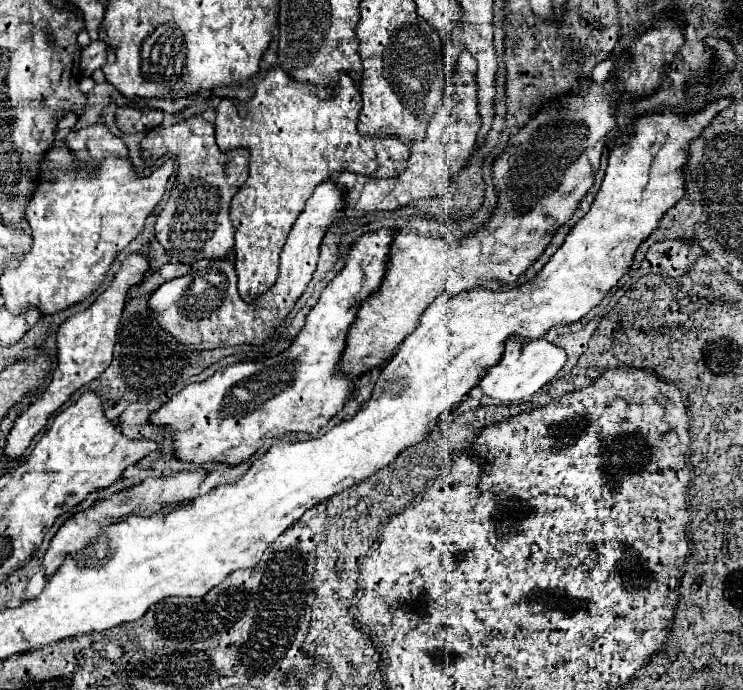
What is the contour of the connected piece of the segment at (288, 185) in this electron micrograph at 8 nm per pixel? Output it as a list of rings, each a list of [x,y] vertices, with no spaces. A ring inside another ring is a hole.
[[[270,70],[264,80],[256,84],[254,96],[246,102],[246,116],[238,114],[232,100],[224,98],[216,106],[216,142],[222,152],[232,148],[246,148],[250,152],[250,176],[240,186],[230,204],[230,220],[236,228],[236,274],[238,294],[244,302],[252,302],[274,286],[278,278],[278,260],[282,246],[292,230],[298,214],[304,210],[306,200],[314,194],[314,188],[326,180],[336,180],[338,174],[350,170],[356,174],[368,174],[372,178],[398,178],[406,170],[410,148],[400,138],[390,136],[360,136],[356,130],[360,114],[360,94],[348,74],[342,74],[334,96],[328,102],[316,100],[312,86],[296,84],[282,70]]]

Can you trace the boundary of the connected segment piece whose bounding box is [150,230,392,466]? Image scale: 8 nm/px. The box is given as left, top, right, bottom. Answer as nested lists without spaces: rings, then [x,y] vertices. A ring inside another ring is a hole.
[[[388,230],[364,234],[356,240],[344,270],[326,286],[326,290],[322,290],[318,304],[310,310],[306,318],[306,326],[286,352],[274,358],[266,358],[264,362],[238,362],[234,366],[218,370],[206,382],[186,386],[182,392],[172,396],[164,406],[160,406],[156,412],[150,414],[150,424],[170,430],[174,438],[174,456],[178,460],[194,464],[224,462],[228,466],[236,466],[240,462],[246,462],[266,440],[282,438],[296,432],[316,434],[336,412],[342,410],[354,386],[348,376],[336,370],[336,366],[344,352],[346,334],[350,324],[356,320],[360,302],[364,302],[364,298],[376,292],[382,284],[388,264],[390,242],[392,242],[392,232]]]

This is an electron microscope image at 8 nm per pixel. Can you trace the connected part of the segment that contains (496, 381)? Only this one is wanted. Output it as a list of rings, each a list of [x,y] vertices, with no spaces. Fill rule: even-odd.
[[[538,338],[536,342],[524,342],[524,346],[520,346],[520,342],[508,342],[500,362],[488,368],[488,372],[478,382],[478,388],[486,396],[496,398],[500,402],[516,402],[536,394],[564,368],[564,364],[566,364],[566,352],[550,344],[546,338]]]

